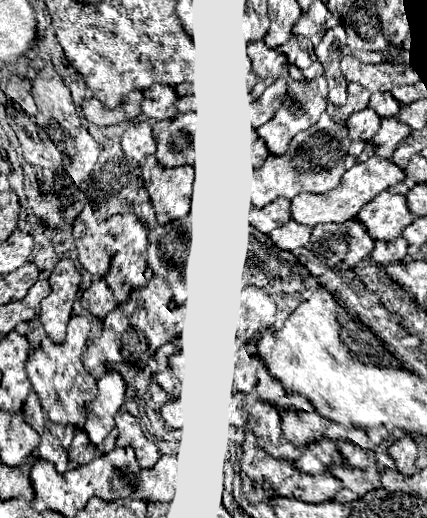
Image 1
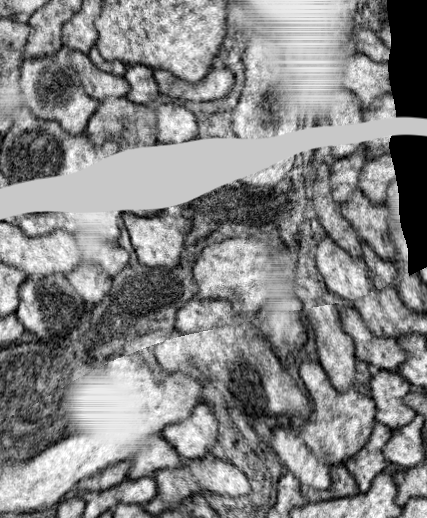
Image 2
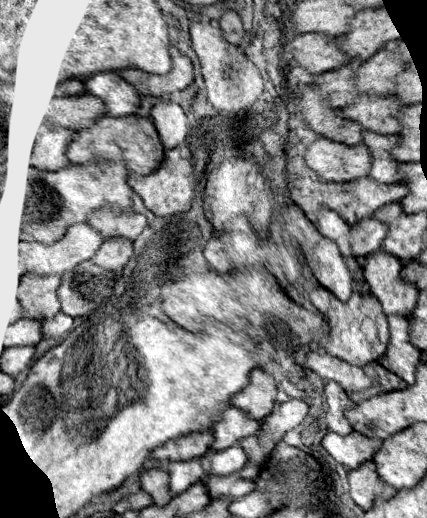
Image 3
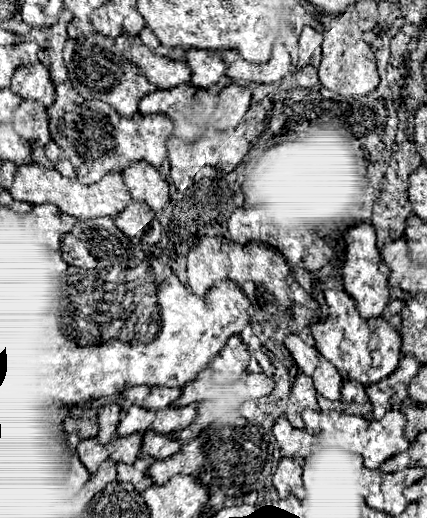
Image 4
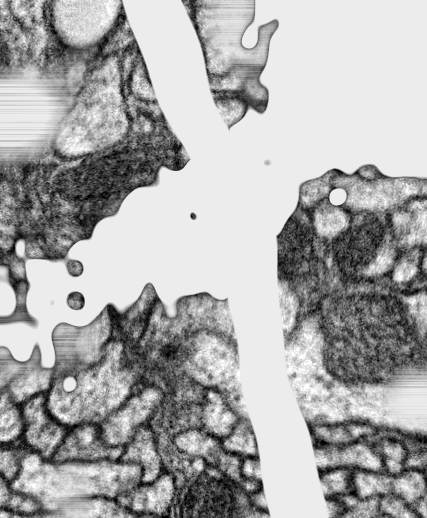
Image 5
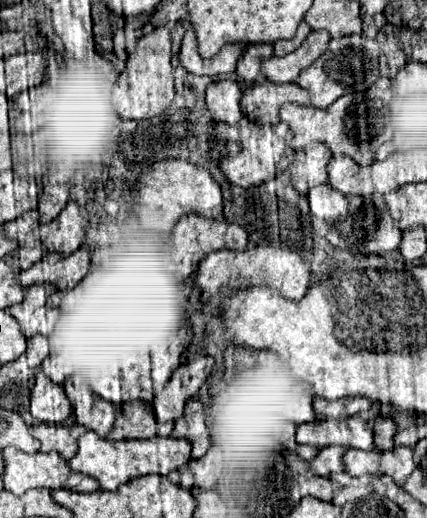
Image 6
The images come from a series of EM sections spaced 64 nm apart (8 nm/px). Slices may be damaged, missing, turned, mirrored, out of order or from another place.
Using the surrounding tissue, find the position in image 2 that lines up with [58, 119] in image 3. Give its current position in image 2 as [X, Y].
[98, 89]

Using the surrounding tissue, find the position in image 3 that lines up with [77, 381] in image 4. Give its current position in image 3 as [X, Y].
[105, 468]

